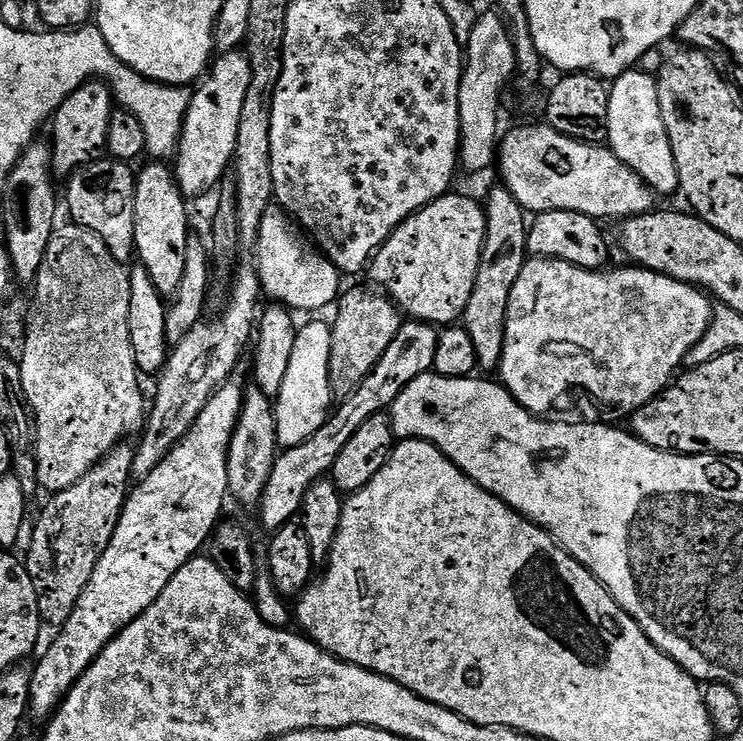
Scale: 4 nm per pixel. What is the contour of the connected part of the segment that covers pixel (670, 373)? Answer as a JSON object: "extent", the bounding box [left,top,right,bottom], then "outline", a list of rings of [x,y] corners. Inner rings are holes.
{"extent":[498,258,713,422],"outline":[[[529,258],[524,261],[522,274],[518,274],[518,282],[514,282],[514,290],[510,290],[510,302],[506,314],[506,334],[498,369],[498,380],[508,389],[508,393],[533,416],[547,417],[551,413],[548,411],[555,404],[562,403],[567,396],[577,396],[581,406],[584,407],[583,419],[585,421],[620,422],[623,416],[624,419],[631,417],[632,413],[640,408],[645,408],[655,396],[659,396],[669,384],[673,383],[674,377],[681,371],[680,363],[683,365],[687,361],[690,350],[694,350],[694,346],[698,346],[698,342],[708,333],[708,327],[712,325],[713,301],[701,289],[691,284],[683,284],[681,280],[649,271],[643,273],[644,277],[641,278],[640,284],[608,284],[604,274],[600,270],[579,268],[570,262],[561,260]]]}

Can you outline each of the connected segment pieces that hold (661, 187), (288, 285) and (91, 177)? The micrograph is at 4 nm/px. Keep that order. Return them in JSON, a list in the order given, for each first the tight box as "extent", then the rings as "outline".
[{"extent":[607,70,680,198],"outline":[[[629,70],[623,72],[621,76],[615,77],[611,81],[610,91],[608,93],[608,138],[607,147],[612,149],[612,153],[622,162],[626,162],[626,166],[630,166],[630,170],[634,170],[634,174],[638,174],[642,178],[642,182],[646,182],[646,186],[650,186],[657,197],[664,198],[671,192],[674,194],[680,192],[680,179],[678,178],[678,166],[674,162],[674,150],[670,146],[670,138],[666,134],[666,122],[662,122],[662,106],[658,106],[658,86],[656,85],[657,77],[652,76],[648,72],[640,72],[641,70]]]},{"extent":[254,206,342,312],"outline":[[[269,206],[262,218],[262,226],[254,245],[254,267],[260,274],[260,287],[269,301],[289,310],[316,312],[323,304],[335,305],[342,295],[342,274],[315,247],[299,224],[279,206]]]},{"extent":[67,158,138,265],"outline":[[[101,158],[83,168],[77,168],[67,179],[68,184],[68,212],[72,215],[71,223],[77,228],[90,230],[90,234],[98,234],[102,242],[106,242],[106,250],[118,258],[118,262],[127,265],[136,256],[138,243],[138,225],[136,223],[136,177],[137,173],[120,158]]]}]

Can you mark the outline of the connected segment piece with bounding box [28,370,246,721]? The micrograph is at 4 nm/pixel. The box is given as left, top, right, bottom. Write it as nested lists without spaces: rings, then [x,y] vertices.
[[[237,370],[228,377],[206,404],[192,429],[172,448],[172,453],[139,483],[138,488],[129,491],[110,546],[106,546],[98,566],[94,566],[94,574],[86,590],[82,590],[82,598],[78,598],[75,610],[59,629],[60,637],[45,650],[44,657],[36,664],[36,672],[31,673],[28,707],[33,717],[36,715],[38,719],[47,721],[64,703],[69,690],[80,681],[80,675],[100,657],[101,650],[125,626],[134,623],[159,598],[162,590],[166,590],[170,578],[174,578],[174,574],[178,574],[178,570],[182,570],[182,566],[203,549],[200,548],[203,544],[205,547],[209,543],[216,525],[221,523],[224,499],[228,500],[230,496],[227,460],[231,439],[243,410],[246,384],[242,372]]]

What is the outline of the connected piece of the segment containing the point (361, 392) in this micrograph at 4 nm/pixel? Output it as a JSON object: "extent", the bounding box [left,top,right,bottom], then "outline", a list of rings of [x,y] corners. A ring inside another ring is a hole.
{"extent":[258,318,437,530],"outline":[[[412,318],[401,323],[394,342],[386,346],[386,354],[382,354],[378,366],[374,366],[371,374],[360,384],[360,389],[353,396],[343,397],[335,411],[329,415],[328,421],[309,440],[298,446],[283,449],[277,455],[258,505],[260,520],[269,530],[293,523],[310,486],[314,486],[314,482],[325,479],[331,473],[338,454],[342,454],[342,449],[346,447],[346,442],[350,442],[350,438],[354,438],[354,433],[368,419],[387,413],[398,394],[402,394],[402,390],[410,386],[414,378],[433,371],[437,335],[437,329],[424,323],[423,319]]]}

